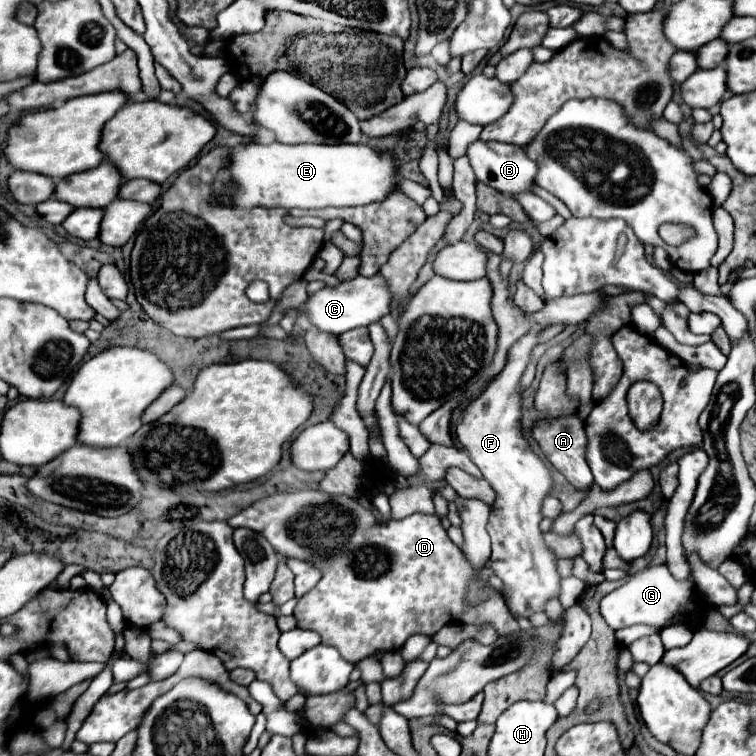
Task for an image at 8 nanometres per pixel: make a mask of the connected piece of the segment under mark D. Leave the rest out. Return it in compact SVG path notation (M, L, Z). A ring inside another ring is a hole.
M314 489L308 493L314 493L314 497L308 495L308 503L302 507L302 513L296 513L296 521L294 493L278 493L256 501L230 517L228 523L234 529L248 527L260 533L280 555L300 557L322 571L318 585L296 603L294 619L300 629L316 631L322 643L334 645L346 661L356 663L374 653L398 651L410 635L422 633L432 637L448 623L490 625L498 635L518 633L518 623L500 593L482 605L464 605L470 579L478 575L488 581L492 569L474 571L462 551L450 543L436 515L414 513L400 521L378 525L372 511L362 507L356 497L326 495ZM312 523L350 523L352 531L340 549L332 555L322 555L322 539L314 535L312 545Z

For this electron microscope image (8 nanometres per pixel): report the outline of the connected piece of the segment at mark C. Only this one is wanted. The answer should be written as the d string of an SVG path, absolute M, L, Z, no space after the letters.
M376 273L374 277L356 277L350 281L342 281L338 287L332 287L332 289L328 289L328 287L320 289L318 293L308 297L302 313L320 331L346 333L350 329L376 323L384 315L388 315L390 299L392 299L392 295L390 295L386 279L380 273Z

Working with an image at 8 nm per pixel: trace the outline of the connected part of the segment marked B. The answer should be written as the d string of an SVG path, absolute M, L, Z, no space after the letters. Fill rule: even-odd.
M474 141L468 145L466 149L466 157L476 173L476 179L480 183L486 183L494 189L498 189L504 195L516 195L516 193L524 193L530 191L530 187L534 185L534 175L538 171L538 165L534 161L530 161L524 153L522 147L518 145L510 145L510 143L498 143L498 141Z

